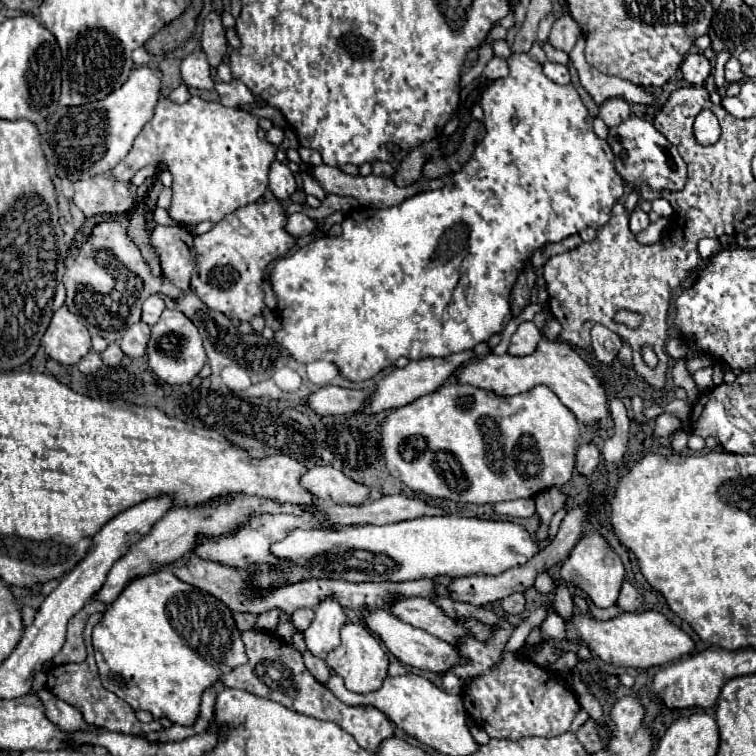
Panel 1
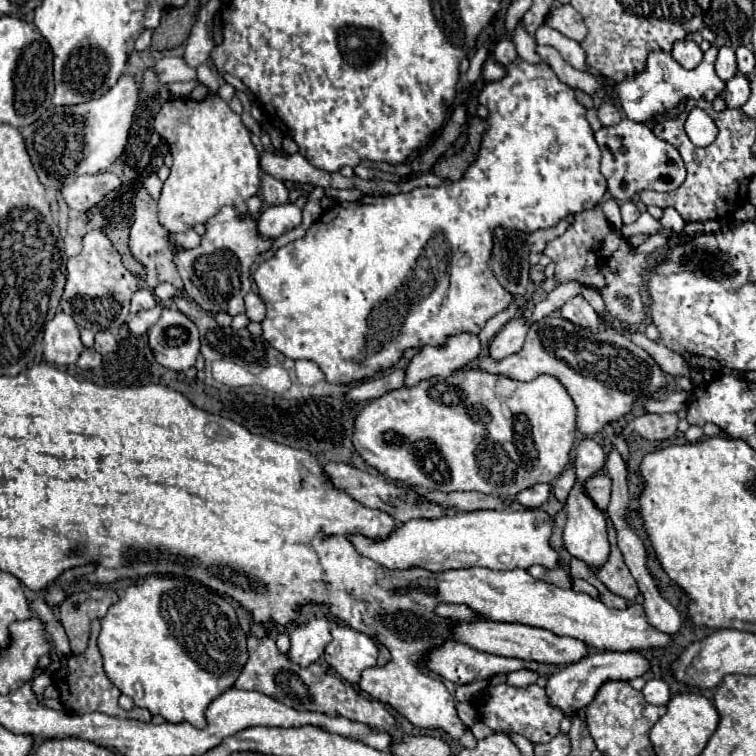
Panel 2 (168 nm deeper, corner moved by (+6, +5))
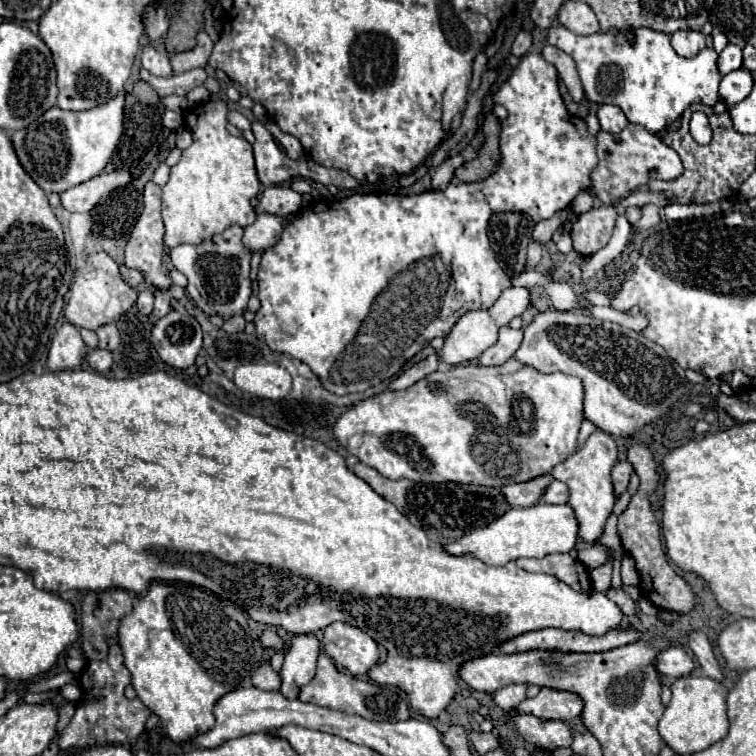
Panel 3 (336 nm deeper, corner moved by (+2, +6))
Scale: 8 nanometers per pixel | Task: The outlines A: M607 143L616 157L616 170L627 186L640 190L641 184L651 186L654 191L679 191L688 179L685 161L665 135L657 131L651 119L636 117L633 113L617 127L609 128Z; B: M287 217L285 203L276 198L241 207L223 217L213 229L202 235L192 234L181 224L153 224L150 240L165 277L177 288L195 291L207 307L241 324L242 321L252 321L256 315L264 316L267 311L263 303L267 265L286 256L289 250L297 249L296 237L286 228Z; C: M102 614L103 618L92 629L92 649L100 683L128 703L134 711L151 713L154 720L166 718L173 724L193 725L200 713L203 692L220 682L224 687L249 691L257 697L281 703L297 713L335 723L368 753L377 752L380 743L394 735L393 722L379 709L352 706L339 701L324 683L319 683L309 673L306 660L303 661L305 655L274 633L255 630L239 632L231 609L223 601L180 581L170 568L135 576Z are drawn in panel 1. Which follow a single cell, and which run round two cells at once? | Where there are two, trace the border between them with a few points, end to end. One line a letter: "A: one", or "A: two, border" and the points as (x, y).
A: one
B: two, border (194, 234), (191, 245), (195, 253), (195, 264), (194, 272), (190, 278), (190, 288)
C: two, border (242, 633), (240, 636), (247, 660), (224, 672), (218, 678), (218, 681)

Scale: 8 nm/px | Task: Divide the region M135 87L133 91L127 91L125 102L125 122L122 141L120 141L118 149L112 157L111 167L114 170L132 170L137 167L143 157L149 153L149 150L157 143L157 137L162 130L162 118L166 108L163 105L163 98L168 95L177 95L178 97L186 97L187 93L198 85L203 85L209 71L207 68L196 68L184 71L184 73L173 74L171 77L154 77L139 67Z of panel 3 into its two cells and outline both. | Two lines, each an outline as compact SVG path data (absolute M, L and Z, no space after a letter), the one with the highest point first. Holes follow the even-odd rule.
M139 67L138 79L146 81L155 89L161 98L165 98L168 95L177 95L178 97L186 97L187 93L198 85L203 85L209 71L207 68L196 68L184 71L184 73L173 74L171 77L154 77Z
M136 79L133 91L127 91L125 102L125 122L122 141L112 157L111 167L114 170L132 170L137 167L143 157L157 143L157 137L162 130L162 118L166 108L163 105L163 98L146 81Z

